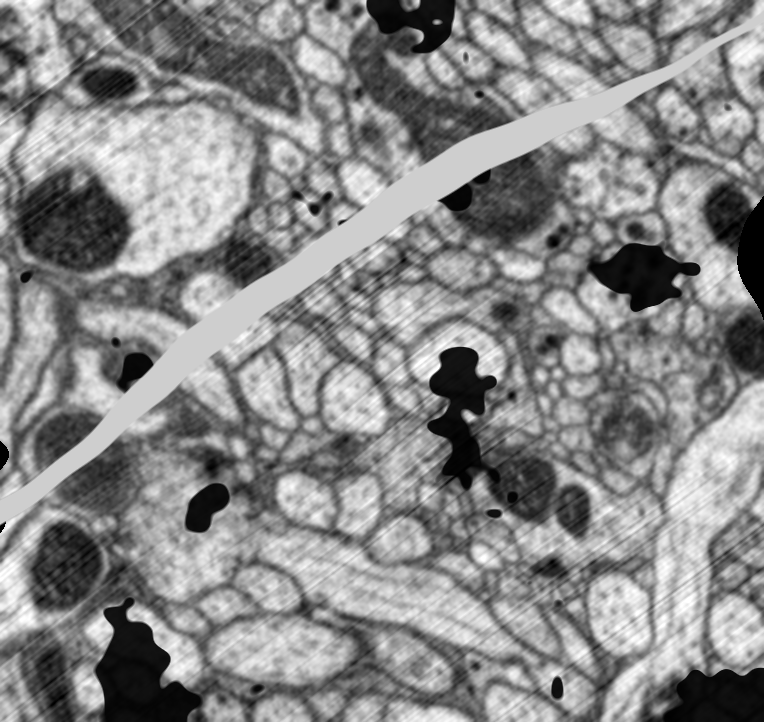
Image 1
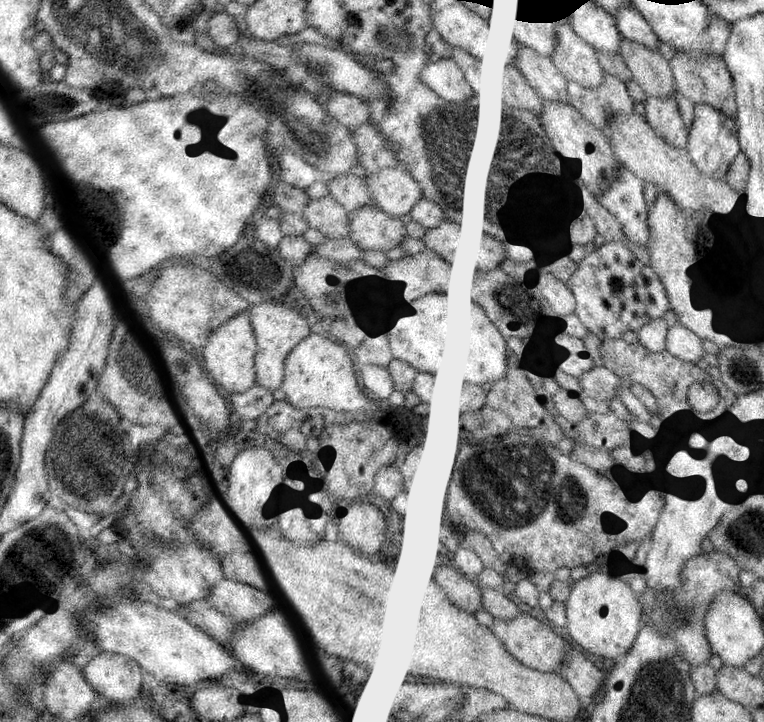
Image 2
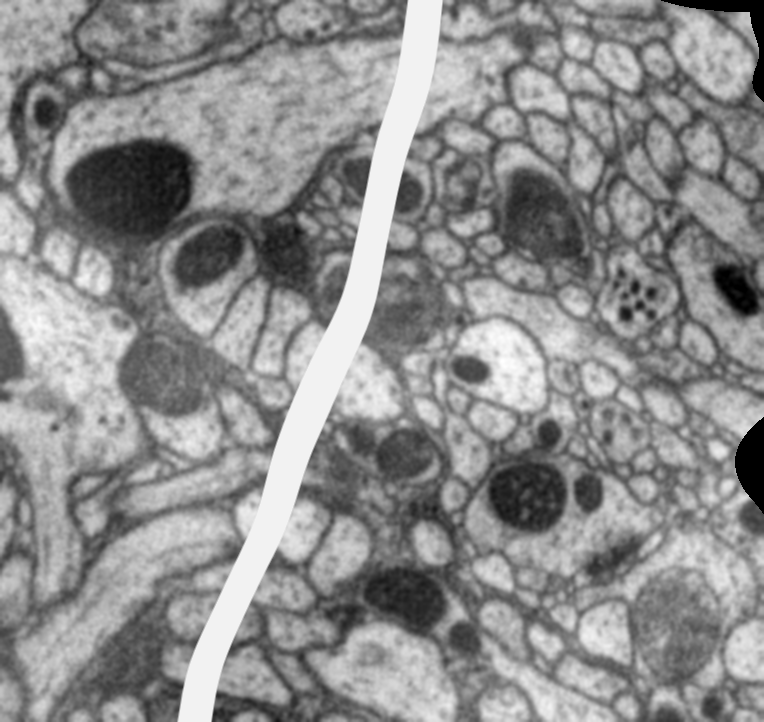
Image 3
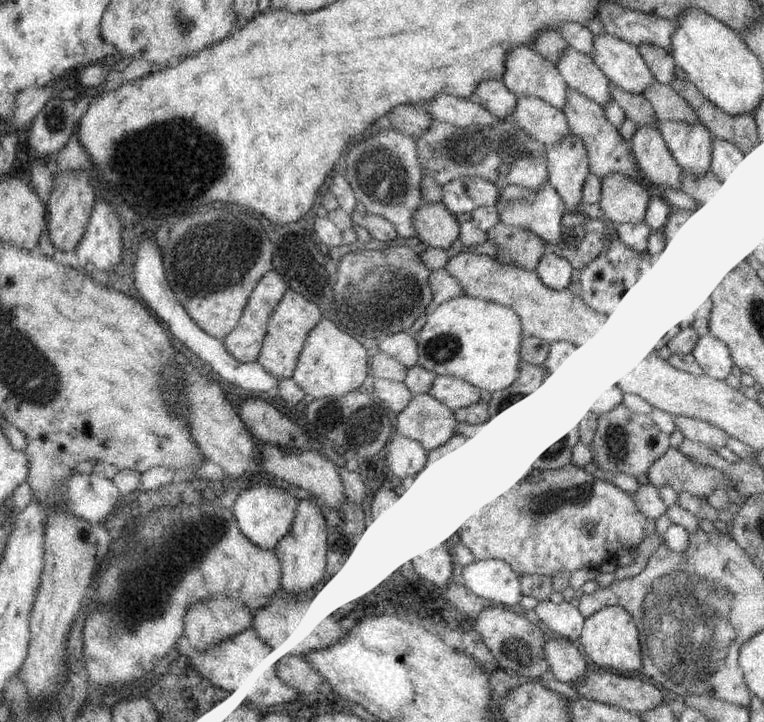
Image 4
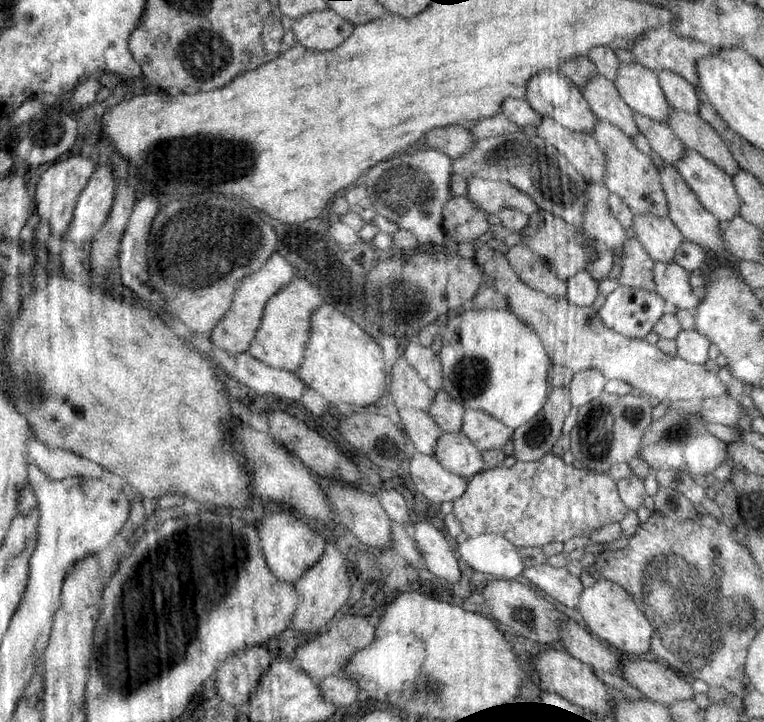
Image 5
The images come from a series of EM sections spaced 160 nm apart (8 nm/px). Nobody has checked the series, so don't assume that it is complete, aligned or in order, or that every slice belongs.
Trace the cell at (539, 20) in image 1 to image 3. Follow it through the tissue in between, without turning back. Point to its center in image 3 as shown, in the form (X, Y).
(594, 117)

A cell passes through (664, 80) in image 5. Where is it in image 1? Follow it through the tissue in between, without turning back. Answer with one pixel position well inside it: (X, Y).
(609, 5)

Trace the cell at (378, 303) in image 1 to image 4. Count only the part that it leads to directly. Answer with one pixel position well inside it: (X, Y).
(553, 315)

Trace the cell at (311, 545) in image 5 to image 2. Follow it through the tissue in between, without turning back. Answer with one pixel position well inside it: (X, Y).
(256, 482)

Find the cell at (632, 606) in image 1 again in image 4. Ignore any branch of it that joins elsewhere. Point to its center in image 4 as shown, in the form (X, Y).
(609, 636)

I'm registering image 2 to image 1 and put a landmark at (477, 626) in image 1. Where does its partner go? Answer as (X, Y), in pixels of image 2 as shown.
(458, 646)

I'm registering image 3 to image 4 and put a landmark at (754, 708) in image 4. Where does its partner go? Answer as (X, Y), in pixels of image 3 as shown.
(741, 705)

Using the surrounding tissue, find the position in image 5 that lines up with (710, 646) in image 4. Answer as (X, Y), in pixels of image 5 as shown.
(713, 632)

